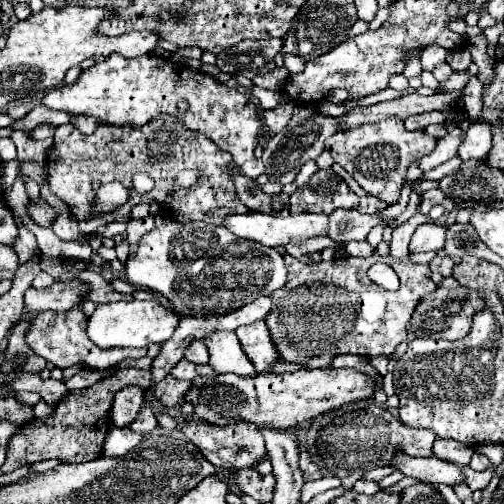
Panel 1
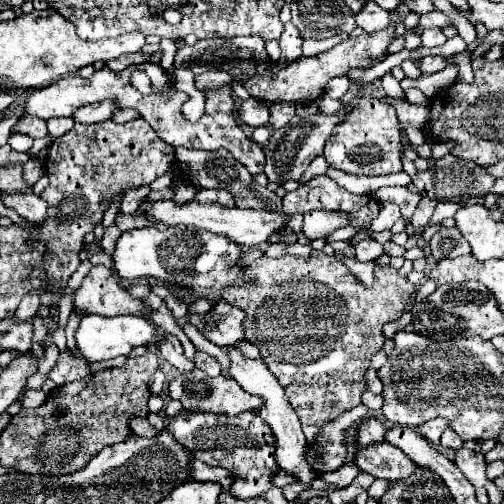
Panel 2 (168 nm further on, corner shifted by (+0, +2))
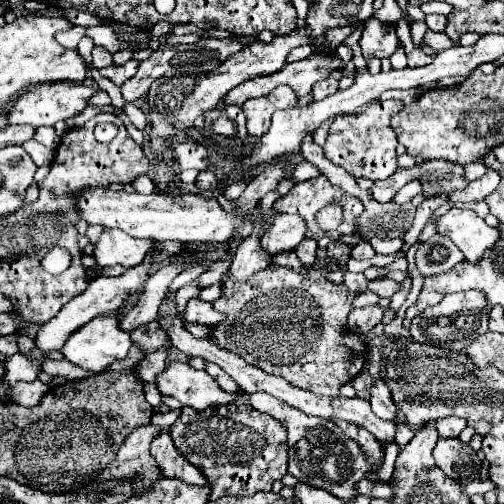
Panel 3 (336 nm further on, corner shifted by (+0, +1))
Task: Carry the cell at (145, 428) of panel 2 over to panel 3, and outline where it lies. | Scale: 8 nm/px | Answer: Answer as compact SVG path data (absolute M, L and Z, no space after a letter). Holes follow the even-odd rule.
M159 433L151 443L151 453L161 465L161 471L169 479L181 479L189 485L207 485L207 477L195 469L173 445L169 433Z

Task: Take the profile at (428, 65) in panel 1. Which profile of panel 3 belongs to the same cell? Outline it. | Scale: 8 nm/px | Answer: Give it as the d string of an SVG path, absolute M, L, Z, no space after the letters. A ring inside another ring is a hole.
M425 15L425 23L431 31L443 33L445 25L447 25L447 17L443 17L443 15Z

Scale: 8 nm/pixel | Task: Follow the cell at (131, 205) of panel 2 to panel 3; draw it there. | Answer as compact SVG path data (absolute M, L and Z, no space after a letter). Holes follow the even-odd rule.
M145 174L137 177L132 185L137 193L151 194L153 193L155 186L152 180Z

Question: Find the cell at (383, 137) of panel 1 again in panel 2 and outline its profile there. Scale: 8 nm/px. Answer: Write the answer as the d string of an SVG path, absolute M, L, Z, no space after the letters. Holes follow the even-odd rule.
M361 96L347 112L341 126L329 136L323 156L329 166L357 176L383 176L402 170L400 129L395 108L373 96Z

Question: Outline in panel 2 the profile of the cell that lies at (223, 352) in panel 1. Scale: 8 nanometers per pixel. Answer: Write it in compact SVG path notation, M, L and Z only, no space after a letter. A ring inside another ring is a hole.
M227 348L227 350L229 350L229 354L231 354L231 376L243 386L243 390L247 390L249 394L261 396L261 398L265 400L265 404L263 404L263 408L259 410L259 414L261 414L261 418L271 426L271 430L273 430L273 434L275 434L275 438L277 438L277 452L275 452L275 456L277 456L279 468L299 478L299 484L291 484L291 486L285 486L285 488L283 488L285 499L289 502L293 502L293 500L297 498L297 494L303 492L303 490L307 490L307 488L309 488L309 482L315 478L313 468L309 466L309 462L307 462L307 458L305 458L305 444L307 444L307 440L305 440L305 436L303 436L301 422L299 422L297 414L293 412L291 404L287 402L287 396L285 396L281 384L279 384L277 378L269 372L269 368L267 368L265 362L261 362L261 360L249 360L249 358L245 358L245 356L243 356L239 350L235 350L235 348Z

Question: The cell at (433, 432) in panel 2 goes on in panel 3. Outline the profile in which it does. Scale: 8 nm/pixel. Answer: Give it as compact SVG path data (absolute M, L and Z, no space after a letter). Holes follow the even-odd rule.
M443 417L435 421L435 429L439 437L457 437L465 427L467 427L465 421L461 421L459 417Z

